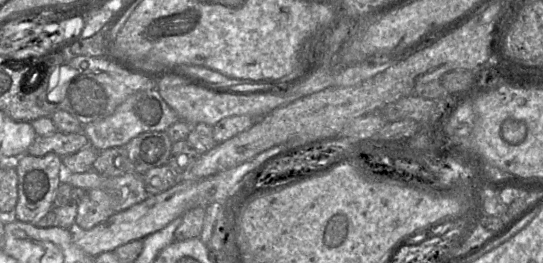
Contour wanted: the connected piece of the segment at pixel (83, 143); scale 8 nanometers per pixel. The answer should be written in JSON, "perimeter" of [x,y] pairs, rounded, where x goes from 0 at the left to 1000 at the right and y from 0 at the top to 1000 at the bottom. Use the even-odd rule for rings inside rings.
{"perimeter":[[[101,502],[88,517],[68,517],[53,555],[48,586],[77,597],[99,582],[110,597],[134,586],[166,551],[164,529],[153,502],[120,506]]]}

